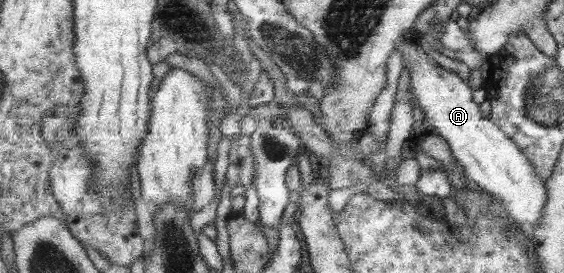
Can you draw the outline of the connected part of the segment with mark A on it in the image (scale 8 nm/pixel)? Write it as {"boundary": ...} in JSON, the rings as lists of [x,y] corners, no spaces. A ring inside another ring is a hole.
{"boundary":[[[404,38],[398,42],[398,49],[401,51],[401,58],[405,69],[410,69],[412,75],[411,90],[420,105],[424,109],[426,121],[448,142],[453,150],[457,162],[463,166],[465,176],[472,179],[482,191],[496,197],[496,202],[508,212],[508,216],[514,219],[516,224],[528,230],[535,229],[544,218],[544,208],[548,204],[547,185],[536,173],[531,160],[528,160],[527,153],[516,145],[516,142],[504,133],[499,124],[491,118],[483,115],[481,106],[474,102],[474,90],[466,84],[460,76],[450,69],[445,70],[435,62],[428,53],[424,51],[413,39]]]}

